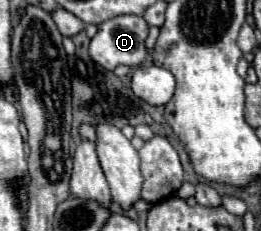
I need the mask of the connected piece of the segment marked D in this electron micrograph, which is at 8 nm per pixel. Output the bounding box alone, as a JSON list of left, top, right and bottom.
[89,16,149,70]

